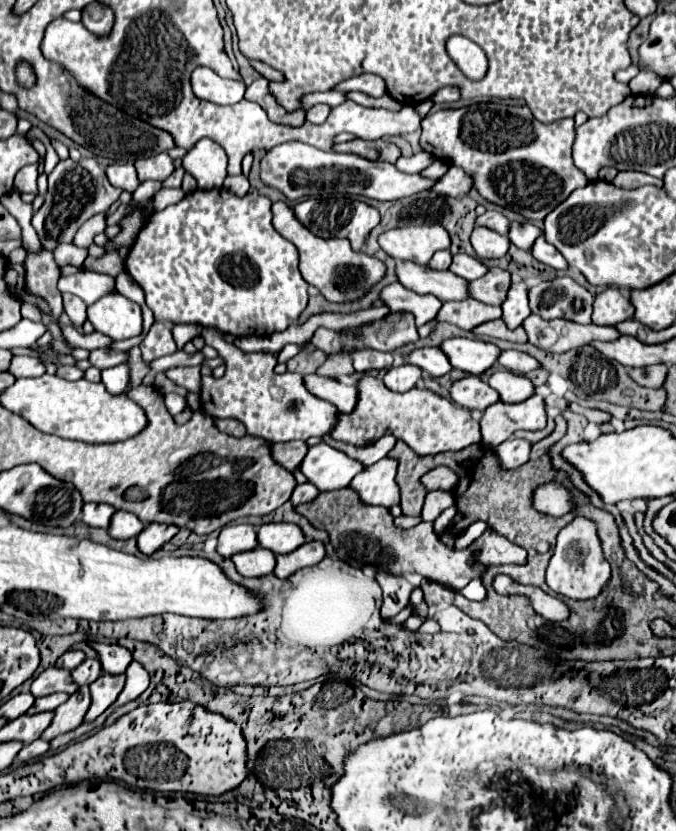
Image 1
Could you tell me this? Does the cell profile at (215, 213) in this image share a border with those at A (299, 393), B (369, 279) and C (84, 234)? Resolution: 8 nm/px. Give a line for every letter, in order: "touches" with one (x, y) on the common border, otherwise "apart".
A: touches (213, 327)
B: touches (292, 243)
C: apart

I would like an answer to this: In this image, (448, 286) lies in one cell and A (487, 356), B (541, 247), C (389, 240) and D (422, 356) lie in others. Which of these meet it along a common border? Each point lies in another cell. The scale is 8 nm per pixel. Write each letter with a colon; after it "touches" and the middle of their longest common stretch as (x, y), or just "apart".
A: apart
B: apart
C: touches (412, 261)
D: apart

